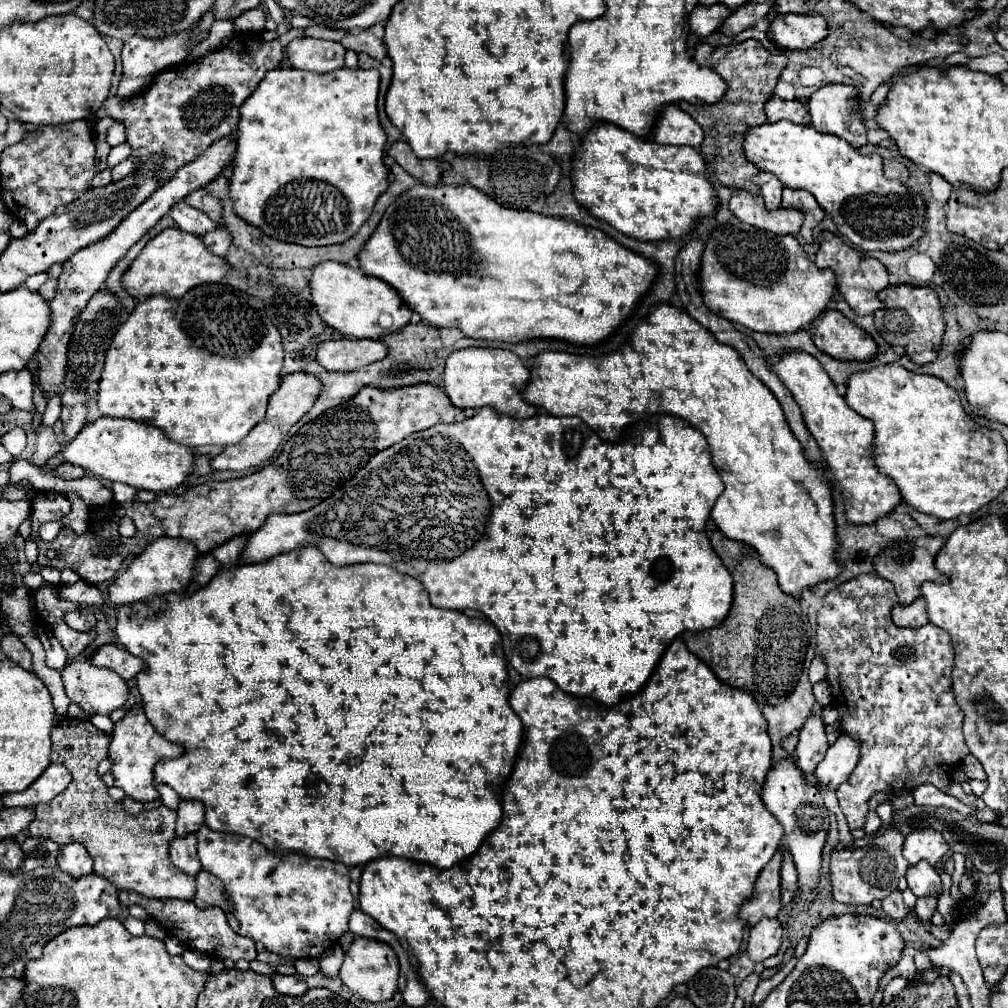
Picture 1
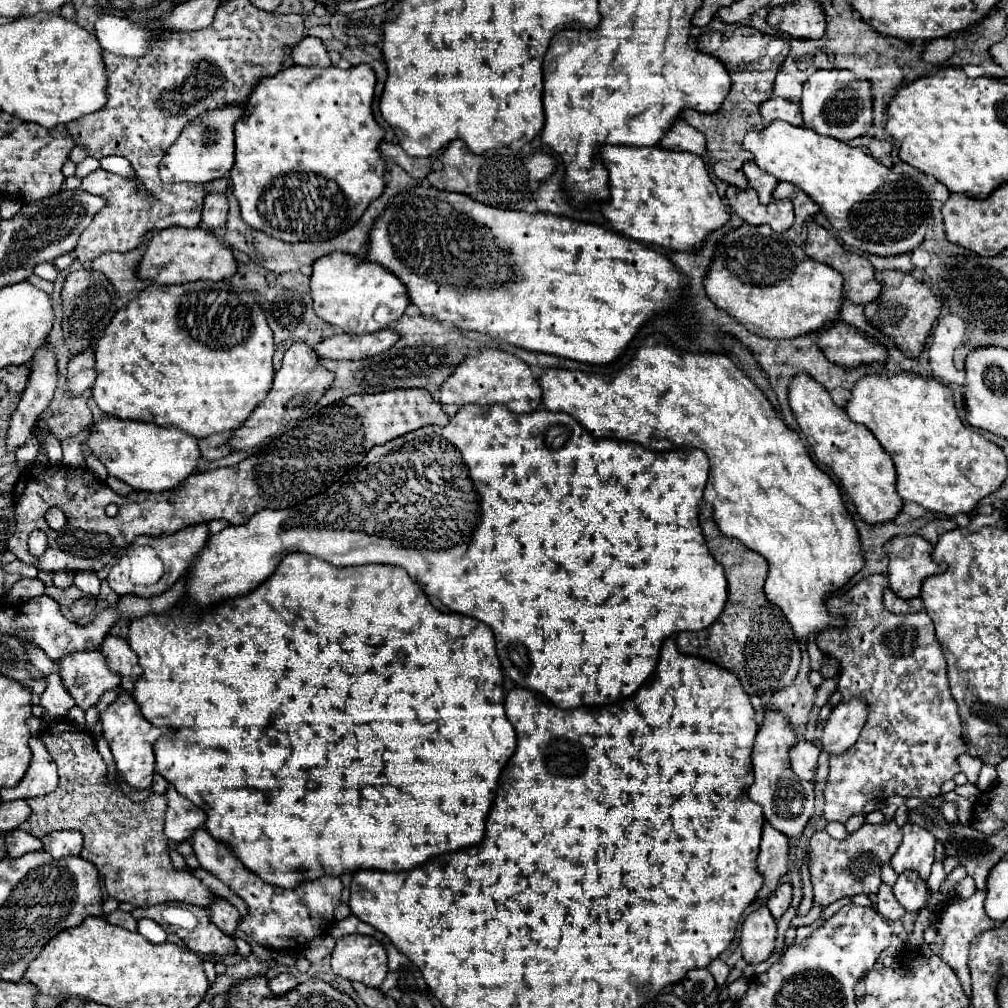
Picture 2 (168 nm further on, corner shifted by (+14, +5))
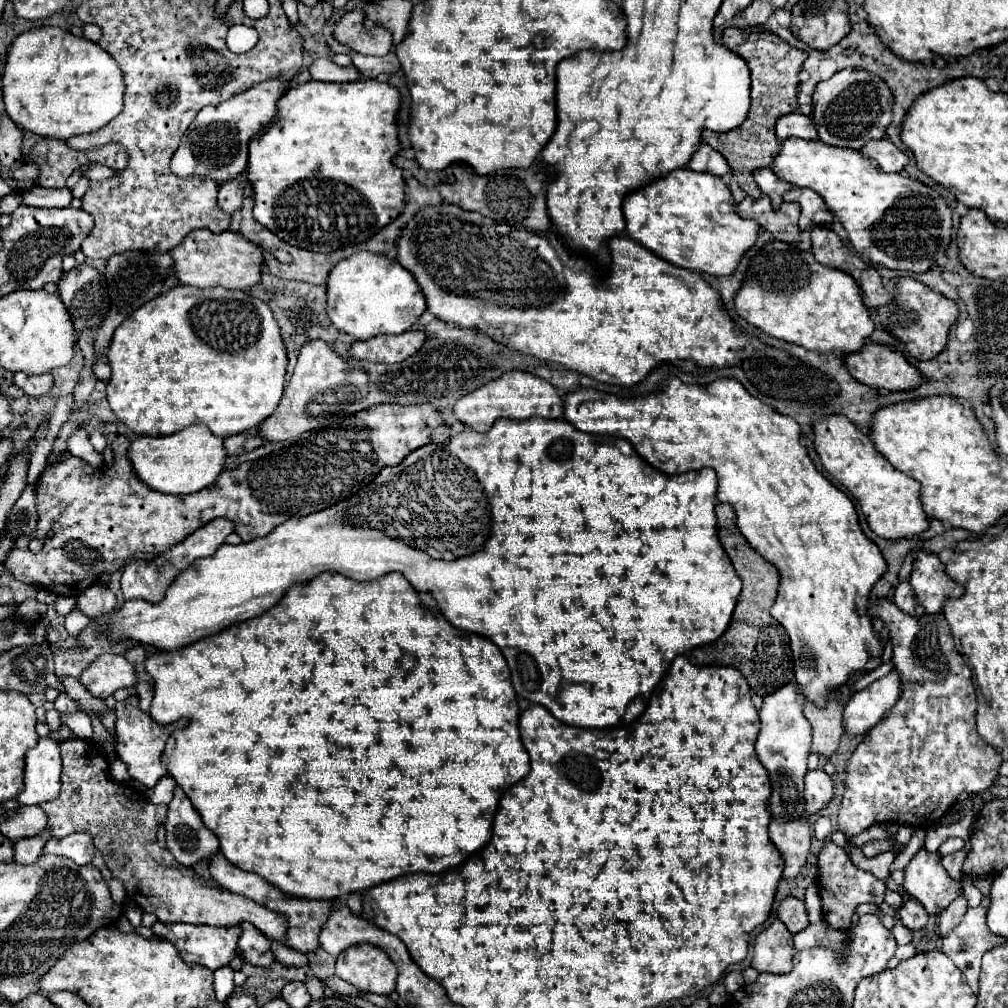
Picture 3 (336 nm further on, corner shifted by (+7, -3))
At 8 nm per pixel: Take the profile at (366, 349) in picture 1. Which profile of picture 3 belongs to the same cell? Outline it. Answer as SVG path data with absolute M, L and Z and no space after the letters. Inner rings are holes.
M410 329L400 335L378 335L368 341L356 341L350 349L350 355L358 361L372 363L402 363L414 355L426 341L426 335L420 329Z

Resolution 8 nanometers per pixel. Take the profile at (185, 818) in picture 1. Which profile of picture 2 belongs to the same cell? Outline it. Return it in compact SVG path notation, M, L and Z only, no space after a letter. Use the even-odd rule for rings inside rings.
M173 785L167 787L165 797L167 797L165 835L173 843L187 841L195 829L203 827L205 813L191 801L183 799L183 795L179 795Z

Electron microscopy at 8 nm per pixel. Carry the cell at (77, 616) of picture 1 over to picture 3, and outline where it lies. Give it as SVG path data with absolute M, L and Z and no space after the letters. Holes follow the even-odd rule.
M94 583L78 597L78 609L88 615L90 619L98 619L108 615L116 607L116 595L108 591L108 587L102 587L100 583Z

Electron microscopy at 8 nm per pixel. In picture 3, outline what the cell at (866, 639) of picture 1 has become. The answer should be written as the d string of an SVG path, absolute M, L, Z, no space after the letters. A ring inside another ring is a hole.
M888 599L870 607L872 617L884 617L894 643L894 669L902 677L902 695L852 753L846 767L846 793L838 811L840 831L860 835L876 823L930 827L938 823L958 801L962 791L982 793L998 777L1002 757L976 731L976 689L972 671L956 651L950 625L942 613L914 617L900 611Z

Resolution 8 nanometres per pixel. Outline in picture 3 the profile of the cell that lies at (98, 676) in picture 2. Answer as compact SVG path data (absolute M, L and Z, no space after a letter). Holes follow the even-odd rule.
M100 655L80 677L92 697L106 699L120 687L136 685L136 669L122 655Z

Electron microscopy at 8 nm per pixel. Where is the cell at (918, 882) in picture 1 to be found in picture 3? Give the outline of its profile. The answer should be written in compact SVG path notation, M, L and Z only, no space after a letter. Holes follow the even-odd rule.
M908 899L908 903L900 909L898 913L902 925L906 925L910 931L920 931L926 927L928 923L928 913L924 911L924 907L916 901L916 899Z

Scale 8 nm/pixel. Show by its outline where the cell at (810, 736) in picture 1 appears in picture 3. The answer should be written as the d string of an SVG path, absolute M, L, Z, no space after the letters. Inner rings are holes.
M808 771L806 773L806 789L804 789L804 799L806 799L806 815L814 815L822 809L828 807L828 803L834 799L834 787L832 779L822 771Z

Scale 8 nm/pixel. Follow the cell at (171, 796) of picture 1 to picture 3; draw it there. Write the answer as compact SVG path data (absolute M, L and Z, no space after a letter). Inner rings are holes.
M166 775L164 779L160 779L160 783L156 783L156 787L152 787L150 791L152 791L152 795L150 795L150 801L152 803L164 803L164 805L168 805L170 801L172 801L172 793L174 793L174 785L176 785L176 781L170 777L170 775Z

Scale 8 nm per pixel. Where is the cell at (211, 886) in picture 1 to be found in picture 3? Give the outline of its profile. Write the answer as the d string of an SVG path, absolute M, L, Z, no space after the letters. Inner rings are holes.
M242 923L240 929L242 929L242 935L238 939L238 947L244 951L244 959L252 965L268 967L274 961L274 955L272 955L270 941L266 939L266 935L260 933L250 923Z

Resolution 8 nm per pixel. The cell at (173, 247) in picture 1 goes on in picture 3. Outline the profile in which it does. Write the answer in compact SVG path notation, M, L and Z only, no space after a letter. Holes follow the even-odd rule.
M210 229L192 231L174 251L170 251L170 255L174 257L174 269L180 283L192 287L250 289L256 283L260 283L262 265L264 265L262 249L234 231L224 231L224 233L212 233Z

